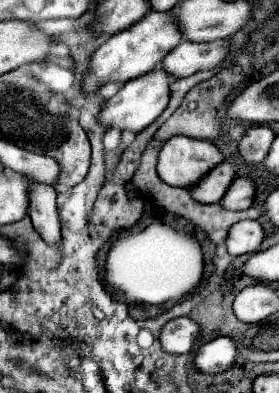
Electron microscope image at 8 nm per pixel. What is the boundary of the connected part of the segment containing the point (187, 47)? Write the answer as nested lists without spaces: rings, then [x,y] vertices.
[[[212,40],[212,42],[180,42],[162,62],[162,68],[176,78],[192,76],[200,70],[216,68],[224,62],[230,52],[228,40]]]

